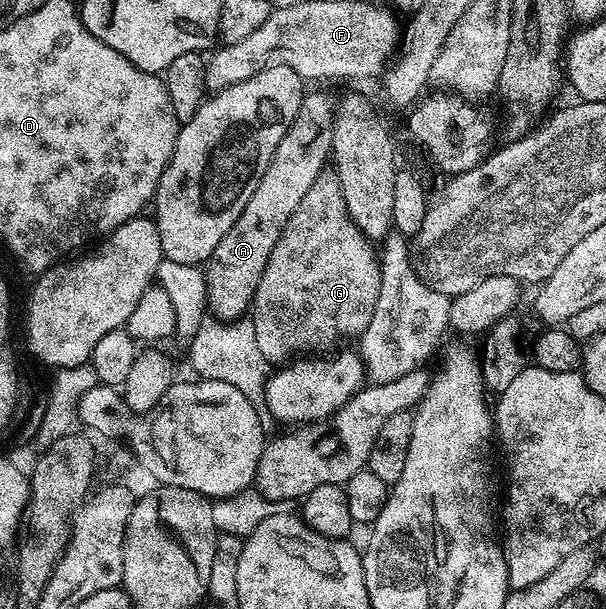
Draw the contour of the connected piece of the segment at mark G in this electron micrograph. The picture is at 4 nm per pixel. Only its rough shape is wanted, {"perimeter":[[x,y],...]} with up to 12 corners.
{"perimeter":[[336,171],[287,222],[253,295],[281,366],[364,333],[381,262]]}

